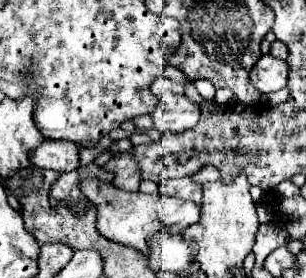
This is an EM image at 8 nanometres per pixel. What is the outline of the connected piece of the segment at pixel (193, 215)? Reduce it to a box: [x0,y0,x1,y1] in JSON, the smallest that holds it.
[81,177,199,255]

